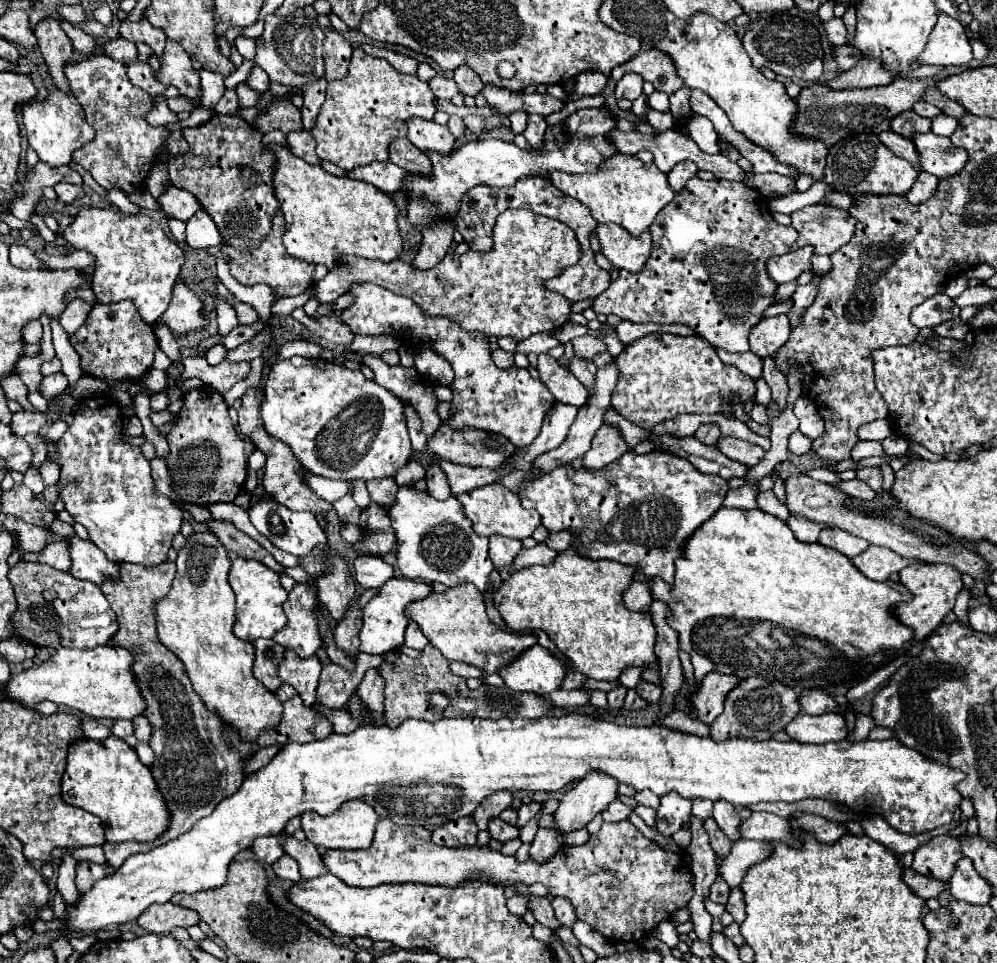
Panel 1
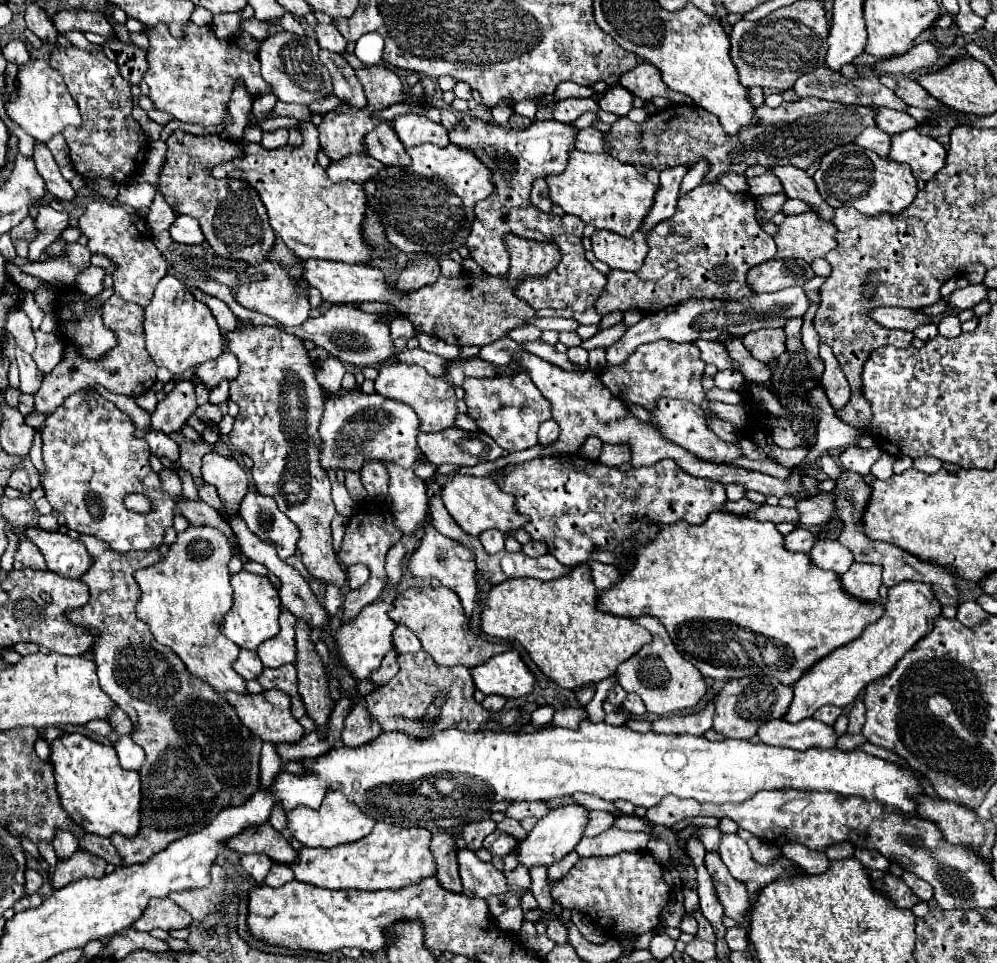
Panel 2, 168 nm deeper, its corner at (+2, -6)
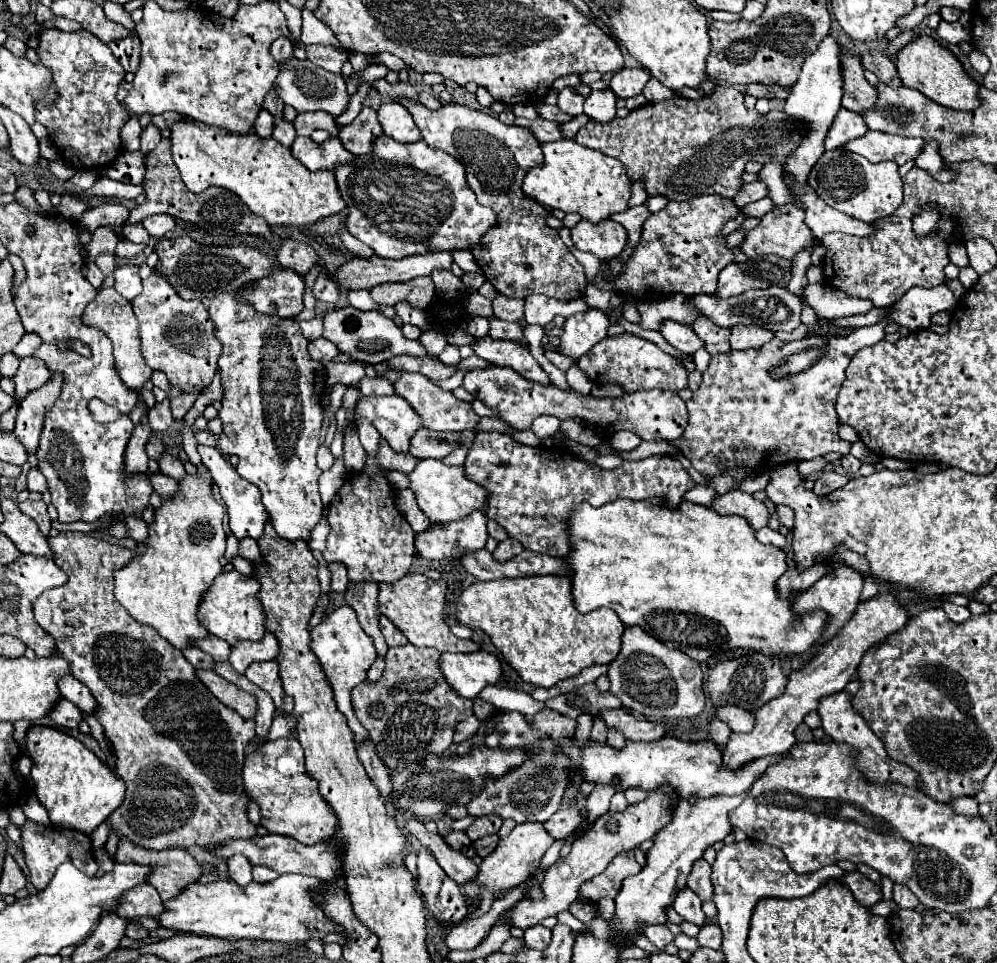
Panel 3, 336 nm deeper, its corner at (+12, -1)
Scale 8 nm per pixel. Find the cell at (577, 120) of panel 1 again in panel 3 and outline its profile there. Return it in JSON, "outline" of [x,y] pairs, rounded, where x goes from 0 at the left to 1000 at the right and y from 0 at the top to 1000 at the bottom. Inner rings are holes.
{"outline":[[[401,104],[401,108],[411,114],[417,131],[423,135],[423,145],[429,152],[445,156],[465,170],[469,191],[479,210],[497,220],[497,233],[481,247],[473,258],[473,264],[499,305],[510,309],[530,309],[532,305],[548,305],[558,312],[584,309],[588,301],[584,274],[566,255],[560,239],[554,239],[548,233],[550,218],[532,216],[532,208],[522,199],[528,177],[544,170],[540,143],[524,131],[504,129],[489,116],[459,108],[447,108],[441,114],[429,114],[421,106],[413,108],[413,104]]]}

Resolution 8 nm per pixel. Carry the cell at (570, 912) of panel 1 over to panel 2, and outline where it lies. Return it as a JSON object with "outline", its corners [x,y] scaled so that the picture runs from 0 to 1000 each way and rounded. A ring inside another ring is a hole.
{"outline":[[[550,956],[548,963],[550,963],[550,965],[548,965],[548,971],[550,971],[558,981],[568,979],[570,967],[568,967],[568,963],[566,963],[562,956]]]}

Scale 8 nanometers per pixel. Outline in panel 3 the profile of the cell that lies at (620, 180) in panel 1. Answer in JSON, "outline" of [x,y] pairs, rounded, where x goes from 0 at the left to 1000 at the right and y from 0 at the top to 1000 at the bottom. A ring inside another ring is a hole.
{"outline":[[[560,145],[544,150],[546,170],[532,174],[524,197],[528,204],[536,206],[548,216],[560,216],[568,222],[582,222],[590,231],[610,228],[614,222],[630,218],[630,208],[634,204],[634,187],[628,183],[624,168],[602,156],[586,154],[576,145]]]}

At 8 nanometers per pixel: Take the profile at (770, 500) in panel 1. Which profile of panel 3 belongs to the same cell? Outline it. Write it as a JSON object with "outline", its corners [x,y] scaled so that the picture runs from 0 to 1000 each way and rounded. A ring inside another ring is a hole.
{"outline":[[[698,505],[692,511],[688,511],[688,519],[696,521],[696,523],[704,523],[704,525],[714,525],[716,517],[720,513],[716,513],[716,509],[712,509],[712,505]]]}

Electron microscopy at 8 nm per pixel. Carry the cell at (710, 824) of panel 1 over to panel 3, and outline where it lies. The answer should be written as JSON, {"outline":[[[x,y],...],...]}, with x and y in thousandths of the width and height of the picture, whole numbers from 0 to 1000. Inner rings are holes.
{"outline":[[[702,891],[700,895],[696,895],[694,899],[694,906],[692,906],[692,912],[690,912],[690,922],[700,928],[702,935],[714,935],[716,930],[716,920],[712,916],[712,897]]]}

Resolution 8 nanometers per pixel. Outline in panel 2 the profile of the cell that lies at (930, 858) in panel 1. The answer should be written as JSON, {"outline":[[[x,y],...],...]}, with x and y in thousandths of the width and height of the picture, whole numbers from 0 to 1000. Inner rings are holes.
{"outline":[[[907,904],[905,915],[915,923],[915,927],[917,927],[923,936],[927,936],[927,938],[933,938],[933,936],[935,936],[935,921],[931,921],[931,917],[927,917],[923,911]]]}

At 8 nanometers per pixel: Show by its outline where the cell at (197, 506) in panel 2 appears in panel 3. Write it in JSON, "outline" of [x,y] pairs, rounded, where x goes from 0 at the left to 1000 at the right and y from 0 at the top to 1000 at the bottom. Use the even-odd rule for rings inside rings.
{"outline":[[[150,492],[150,501],[156,509],[156,513],[166,519],[166,517],[173,517],[175,511],[179,511],[179,501],[171,494],[164,494],[164,492]]]}

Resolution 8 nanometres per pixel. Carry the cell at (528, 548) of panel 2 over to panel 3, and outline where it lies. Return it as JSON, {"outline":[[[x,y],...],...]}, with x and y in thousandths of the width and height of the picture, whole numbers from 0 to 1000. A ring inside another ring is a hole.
{"outline":[[[508,559],[508,561],[504,561],[504,563],[499,565],[499,569],[495,571],[495,579],[499,579],[502,584],[506,584],[506,582],[522,575],[524,571],[526,571],[526,567],[524,567],[522,563],[516,563],[516,559]]]}

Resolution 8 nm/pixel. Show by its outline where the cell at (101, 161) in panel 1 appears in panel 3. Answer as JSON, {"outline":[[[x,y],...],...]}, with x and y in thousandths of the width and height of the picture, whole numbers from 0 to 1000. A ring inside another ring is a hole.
{"outline":[[[42,31],[36,54],[40,64],[52,73],[60,98],[56,108],[36,108],[36,125],[48,133],[50,145],[60,164],[74,177],[92,177],[110,170],[122,156],[120,135],[130,123],[116,102],[118,87],[124,81],[124,71],[110,50],[86,31]]]}

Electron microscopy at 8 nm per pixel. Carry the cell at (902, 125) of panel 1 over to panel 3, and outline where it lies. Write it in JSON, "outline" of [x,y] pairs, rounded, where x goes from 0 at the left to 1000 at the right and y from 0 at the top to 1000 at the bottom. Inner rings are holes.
{"outline":[[[845,54],[845,79],[847,79],[845,112],[861,118],[877,114],[877,106],[881,104],[879,100],[881,93],[869,85],[867,71],[859,58]]]}

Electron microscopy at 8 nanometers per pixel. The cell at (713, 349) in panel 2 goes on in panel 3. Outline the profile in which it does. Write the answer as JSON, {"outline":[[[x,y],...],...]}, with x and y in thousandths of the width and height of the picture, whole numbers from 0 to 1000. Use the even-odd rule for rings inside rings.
{"outline":[[[674,332],[666,334],[662,345],[676,361],[680,361],[686,368],[696,368],[698,363],[706,361],[706,355],[700,351],[700,347],[696,347],[694,341],[684,339],[680,334],[674,334]]]}

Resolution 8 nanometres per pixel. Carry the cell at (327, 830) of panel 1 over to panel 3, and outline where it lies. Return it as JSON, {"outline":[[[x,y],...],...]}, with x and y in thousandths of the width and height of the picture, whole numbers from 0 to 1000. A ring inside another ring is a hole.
{"outline":[[[281,766],[247,785],[245,816],[253,831],[261,837],[263,858],[271,866],[291,868],[307,879],[331,870],[339,864],[337,845],[319,822],[319,810],[305,800],[305,781],[297,766]]]}

